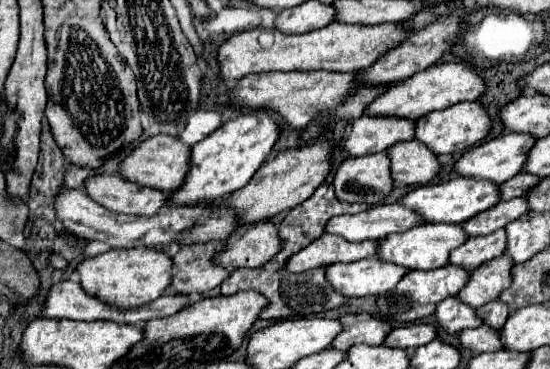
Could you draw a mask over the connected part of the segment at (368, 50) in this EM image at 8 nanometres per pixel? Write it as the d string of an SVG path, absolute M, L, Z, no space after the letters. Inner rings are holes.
M331 23L329 27L315 29L303 35L283 35L279 31L273 31L273 43L265 47L259 43L259 33L263 33L263 29L241 31L219 45L217 65L223 81L241 79L249 73L261 71L357 71L369 67L379 55L383 55L387 49L397 47L409 37L409 33L399 27L399 23L383 23L371 27Z

